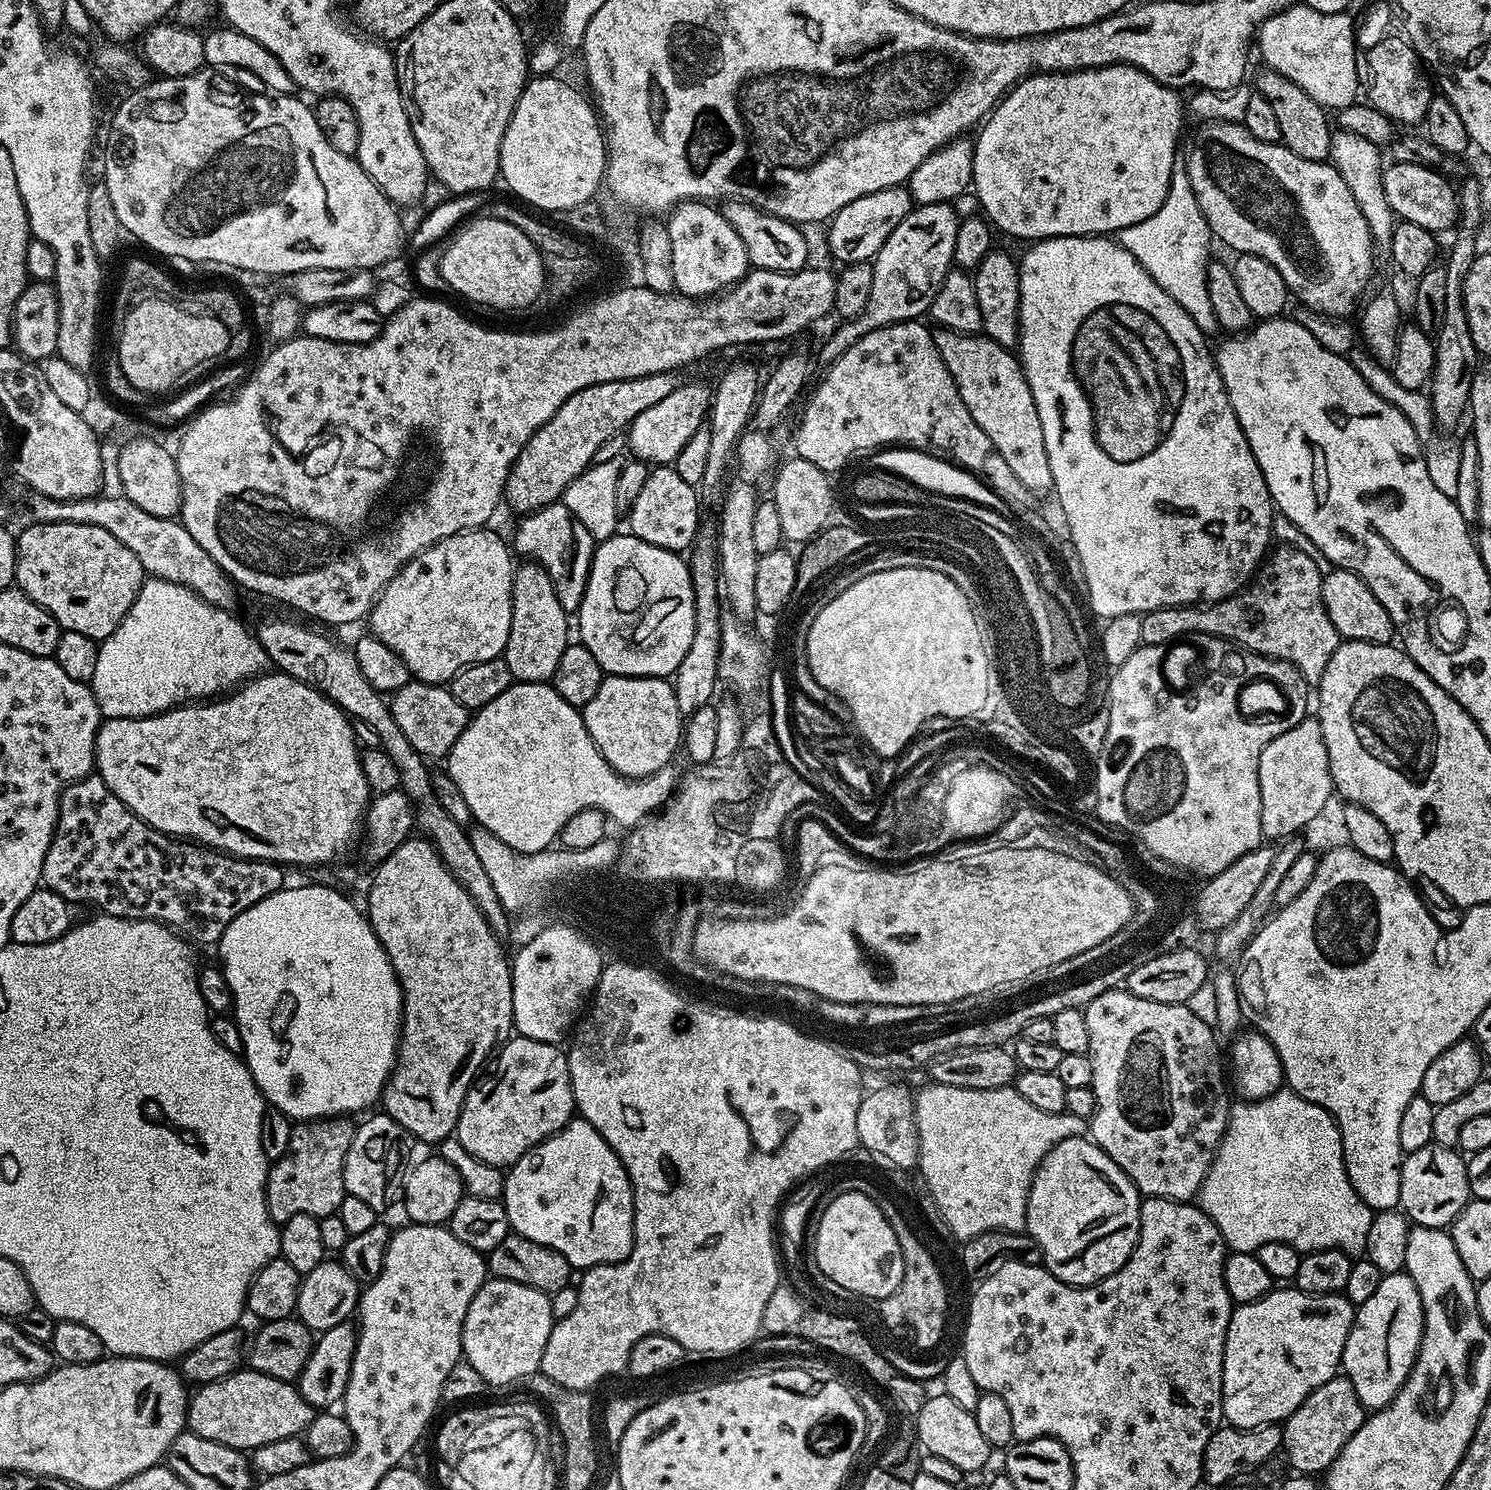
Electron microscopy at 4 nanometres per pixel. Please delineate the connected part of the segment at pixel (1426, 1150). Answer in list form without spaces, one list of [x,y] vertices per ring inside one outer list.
[[[1433,1142],[1403,1157],[1400,1165],[1399,1207],[1413,1225],[1447,1229],[1467,1206],[1471,1196],[1468,1165],[1456,1148],[1447,1148]]]

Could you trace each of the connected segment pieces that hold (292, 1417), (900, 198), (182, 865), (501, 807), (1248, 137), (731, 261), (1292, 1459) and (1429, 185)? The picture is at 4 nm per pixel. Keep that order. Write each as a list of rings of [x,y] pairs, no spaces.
[[[241,1370],[221,1380],[201,1384],[191,1393],[186,1428],[210,1442],[251,1450],[266,1446],[266,1442],[300,1436],[310,1426],[313,1415],[310,1402],[302,1398],[295,1383],[280,1381],[253,1370]]]
[[[904,186],[878,190],[874,194],[854,198],[854,202],[850,202],[850,206],[842,206],[842,210],[838,210],[827,225],[829,254],[840,260],[841,265],[867,264],[875,260],[886,238],[894,234],[894,226],[898,226],[898,222],[902,222],[902,218],[906,218],[913,207],[912,196]]]
[[[93,774],[67,785],[64,793],[60,795],[60,813],[56,823],[56,833],[52,836],[50,850],[46,850],[42,884],[43,887],[56,892],[61,898],[73,905],[93,904],[94,907],[100,908],[96,910],[99,910],[103,915],[121,916],[127,920],[159,920],[160,923],[165,924],[167,928],[171,928],[173,932],[183,936],[193,945],[215,945],[219,941],[220,935],[226,930],[226,926],[230,926],[230,922],[234,922],[234,918],[238,918],[238,914],[242,914],[242,910],[250,910],[250,906],[254,906],[254,902],[262,902],[262,898],[270,898],[270,894],[274,894],[280,888],[285,887],[284,872],[285,869],[281,865],[274,864],[271,860],[243,860],[240,856],[230,856],[226,852],[217,852],[215,848],[206,848],[204,845],[195,842],[185,842],[183,839],[168,836],[165,832],[154,830],[146,822],[142,822],[142,818],[138,818],[132,813],[110,791],[101,776]]]
[[[513,682],[494,698],[494,702],[478,709],[474,724],[475,728],[477,724],[476,732],[474,728],[462,733],[448,751],[446,775],[462,792],[472,811],[473,821],[490,830],[490,834],[502,838],[502,842],[516,852],[551,849],[562,826],[566,826],[574,814],[587,808],[597,808],[613,825],[621,824],[624,830],[631,830],[663,808],[676,790],[678,772],[672,766],[641,780],[629,780],[614,771],[590,738],[581,709],[570,706],[570,702],[566,702],[566,698],[562,698],[562,694],[558,694],[548,682]]]
[[[1218,120],[1204,122],[1199,126],[1201,128],[1192,136],[1193,144],[1192,149],[1188,152],[1186,167],[1190,178],[1190,186],[1194,190],[1194,198],[1198,198],[1198,206],[1210,226],[1213,237],[1219,243],[1221,240],[1226,247],[1233,248],[1233,253],[1257,256],[1266,262],[1270,262],[1270,266],[1274,266],[1274,270],[1278,270],[1278,274],[1282,274],[1282,282],[1286,282],[1289,293],[1295,299],[1297,296],[1303,307],[1312,309],[1322,315],[1337,318],[1348,318],[1352,311],[1353,315],[1357,311],[1358,301],[1369,291],[1367,288],[1368,279],[1372,276],[1372,247],[1374,247],[1374,241],[1370,234],[1370,226],[1366,226],[1366,218],[1362,218],[1362,210],[1358,210],[1358,202],[1354,202],[1354,194],[1350,194],[1350,186],[1346,186],[1346,182],[1342,182],[1342,174],[1338,174],[1338,170],[1333,168],[1331,163],[1323,160],[1307,160],[1298,154],[1294,154],[1291,150],[1285,148],[1283,143],[1271,144],[1254,138],[1254,134],[1250,134],[1250,130],[1246,130],[1243,123]]]
[[[686,200],[677,204],[667,213],[666,231],[670,234],[670,250],[672,251],[672,265],[674,266],[675,291],[681,296],[693,298],[711,298],[736,284],[742,277],[748,275],[750,265],[746,246],[742,246],[742,238],[730,222],[726,222],[723,211],[719,207],[703,200]]]
[[[1338,1374],[1311,1394],[1282,1424],[1282,1452],[1288,1455],[1288,1464],[1296,1474],[1323,1474],[1338,1458],[1342,1446],[1364,1425],[1366,1409],[1354,1394],[1354,1386],[1347,1376]]]
[[[1389,163],[1384,169],[1382,190],[1386,190],[1386,202],[1390,202],[1393,217],[1405,224],[1422,226],[1433,234],[1441,234],[1457,223],[1457,189],[1435,168],[1421,164]]]

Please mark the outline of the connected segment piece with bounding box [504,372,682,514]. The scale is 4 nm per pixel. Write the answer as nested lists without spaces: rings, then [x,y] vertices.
[[[659,372],[640,380],[615,380],[578,390],[526,442],[504,487],[504,500],[519,514],[537,512],[563,497],[566,486],[586,471],[602,442],[623,433],[633,418],[662,402],[682,382],[676,372]]]

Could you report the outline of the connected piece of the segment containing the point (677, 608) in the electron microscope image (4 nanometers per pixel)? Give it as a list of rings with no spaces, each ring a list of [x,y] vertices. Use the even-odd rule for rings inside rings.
[[[617,534],[611,536],[609,540],[599,541],[595,545],[592,554],[592,569],[588,575],[586,582],[586,590],[584,597],[580,603],[578,619],[580,619],[580,636],[579,643],[586,646],[586,650],[590,650],[590,654],[594,654],[594,658],[598,658],[598,666],[605,674],[609,676],[659,676],[668,678],[678,670],[678,666],[682,663],[682,658],[686,656],[686,652],[690,650],[690,644],[694,639],[694,618],[695,618],[695,594],[692,589],[691,574],[689,565],[686,563],[685,557],[679,552],[671,552],[670,550],[662,550],[658,546],[650,546],[650,542],[642,542],[642,538],[631,534]]]

